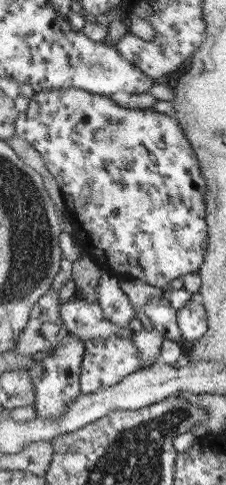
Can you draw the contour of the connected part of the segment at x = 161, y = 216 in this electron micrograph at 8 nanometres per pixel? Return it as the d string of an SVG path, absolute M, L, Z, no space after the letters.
M72 87L36 92L31 100L30 108L20 114L16 125L17 134L30 141L43 154L48 168L58 179L67 200L65 213L73 226L74 237L78 238L78 244L92 255L94 262L103 271L110 272L110 274L129 274L165 290L168 289L168 284L172 280L186 274L199 273L206 260L207 246L210 241L210 228L207 226L207 182L200 170L199 160L193 151L191 142L175 117L149 108L147 110L144 108L142 115L138 113L138 109L130 110L118 105L111 96L94 94L89 90Z

